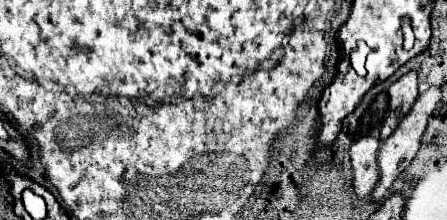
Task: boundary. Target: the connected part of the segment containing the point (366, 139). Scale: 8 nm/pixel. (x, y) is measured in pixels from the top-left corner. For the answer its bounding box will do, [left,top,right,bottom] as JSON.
[350,134,382,198]

